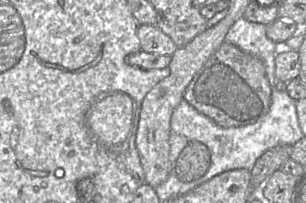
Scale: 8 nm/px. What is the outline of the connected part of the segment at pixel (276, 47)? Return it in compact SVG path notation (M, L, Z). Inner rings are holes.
M242 17L231 26L225 41L259 58L265 67L270 87L276 87L275 59L284 43L275 43L270 40L266 35L266 29L266 25L250 22Z

